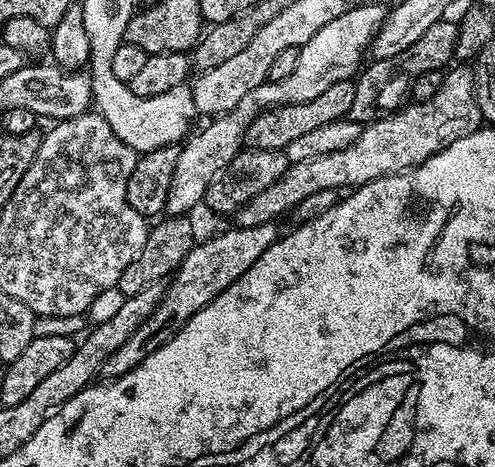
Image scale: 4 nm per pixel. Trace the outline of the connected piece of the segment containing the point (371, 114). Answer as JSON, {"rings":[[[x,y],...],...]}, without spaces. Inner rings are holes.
{"rings":[[[441,18],[434,22],[434,26],[430,26],[430,30],[426,30],[426,34],[422,34],[422,38],[414,42],[414,46],[402,50],[402,54],[394,54],[394,58],[385,60],[372,60],[369,68],[367,65],[355,77],[354,106],[348,111],[349,121],[367,126],[376,120],[394,115],[409,99],[412,84],[418,77],[430,70],[443,69],[449,63],[447,60],[453,59],[458,42],[458,23],[455,19],[448,19]]]}

